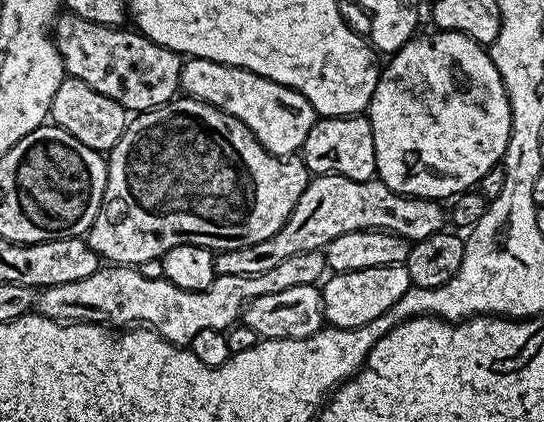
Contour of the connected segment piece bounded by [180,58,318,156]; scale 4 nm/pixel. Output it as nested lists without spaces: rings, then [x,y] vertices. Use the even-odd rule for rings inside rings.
[[[188,58],[181,63],[180,92],[238,118],[238,122],[262,142],[264,149],[275,156],[296,156],[304,147],[306,134],[310,134],[318,119],[307,98],[293,88],[245,68],[219,64],[206,58]]]

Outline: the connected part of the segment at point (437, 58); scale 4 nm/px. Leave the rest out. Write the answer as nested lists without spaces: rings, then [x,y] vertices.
[[[431,31],[425,36],[417,34],[411,40],[407,40],[389,59],[392,61],[388,65],[386,63],[383,65],[380,80],[376,83],[376,89],[372,95],[372,101],[366,109],[366,115],[374,130],[376,176],[379,180],[386,186],[390,186],[390,190],[400,192],[404,196],[417,196],[418,198],[444,202],[460,192],[469,191],[473,186],[479,185],[480,179],[486,174],[486,170],[490,170],[495,164],[503,161],[504,151],[508,145],[510,130],[512,129],[512,115],[510,114],[508,95],[502,86],[502,78],[494,66],[489,49],[461,32]]]

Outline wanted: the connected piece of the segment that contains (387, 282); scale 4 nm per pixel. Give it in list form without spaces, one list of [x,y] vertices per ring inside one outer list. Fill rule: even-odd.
[[[402,264],[329,275],[322,284],[324,319],[333,328],[357,328],[366,322],[374,322],[374,318],[386,314],[410,287],[413,287],[412,279]]]

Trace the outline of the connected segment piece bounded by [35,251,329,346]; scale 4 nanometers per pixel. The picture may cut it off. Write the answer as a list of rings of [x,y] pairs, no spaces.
[[[323,251],[303,252],[285,258],[279,266],[273,266],[262,274],[226,274],[217,276],[206,290],[182,290],[166,279],[146,278],[132,266],[101,266],[90,278],[78,282],[66,282],[53,288],[45,288],[39,293],[35,311],[39,315],[61,322],[79,322],[82,324],[102,324],[116,330],[124,330],[129,326],[147,326],[172,344],[191,345],[194,334],[201,330],[218,330],[224,332],[241,319],[244,305],[254,298],[262,298],[262,294],[278,294],[282,290],[291,290],[293,286],[319,285],[329,271]]]

